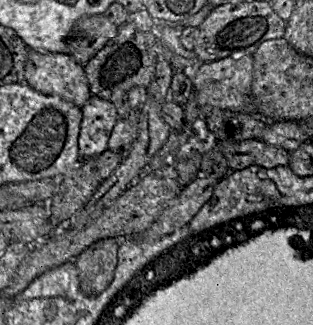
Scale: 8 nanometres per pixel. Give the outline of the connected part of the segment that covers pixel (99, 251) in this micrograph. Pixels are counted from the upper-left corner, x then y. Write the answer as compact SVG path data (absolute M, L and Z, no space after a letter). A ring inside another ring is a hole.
M104 238L87 247L74 260L81 292L97 297L111 284L118 260L119 239Z

